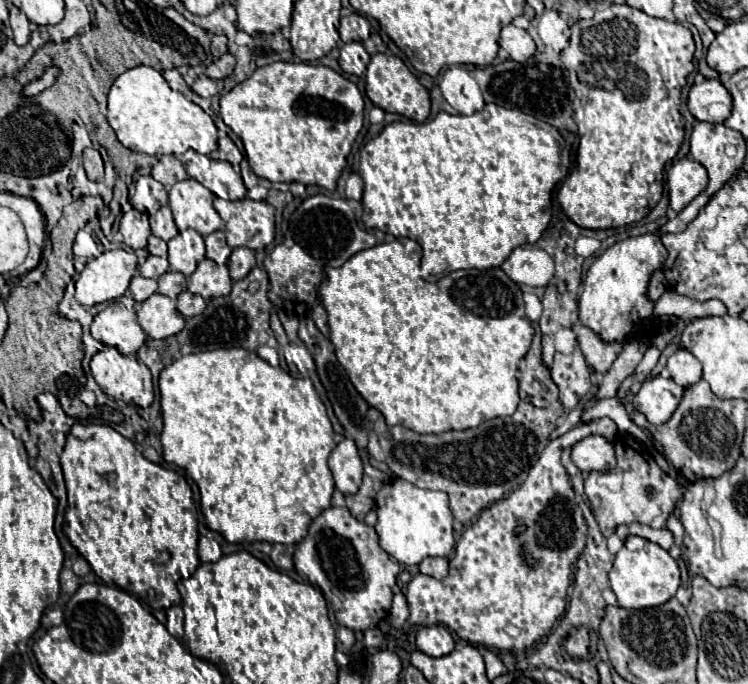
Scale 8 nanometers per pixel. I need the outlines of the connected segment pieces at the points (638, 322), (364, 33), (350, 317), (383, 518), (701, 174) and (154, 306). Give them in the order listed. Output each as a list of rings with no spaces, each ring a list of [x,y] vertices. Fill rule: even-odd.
[[[656,233],[628,237],[608,247],[586,273],[580,293],[580,321],[604,343],[622,343],[626,337],[652,337],[658,333],[654,301],[648,297],[648,283],[654,271],[664,267],[668,253]]]
[[[344,13],[342,19],[340,19],[340,39],[344,43],[350,43],[350,41],[364,41],[370,37],[370,23],[366,17],[362,15],[356,16],[358,13]]]
[[[392,239],[392,241],[386,241],[382,245],[376,245],[376,247],[370,247],[370,249],[364,249],[360,253],[352,255],[342,267],[328,267],[326,269],[326,277],[320,283],[320,299],[328,311],[330,341],[334,345],[334,353],[338,357],[338,363],[348,373],[356,391],[366,399],[366,403],[370,407],[376,407],[384,415],[388,425],[402,425],[402,427],[412,429],[416,433],[440,435],[446,431],[472,429],[472,427],[476,427],[488,419],[512,415],[520,403],[520,397],[518,397],[518,385],[520,385],[518,383],[518,361],[528,353],[532,337],[534,337],[532,323],[524,311],[520,287],[500,267],[482,269],[482,271],[460,269],[460,271],[448,273],[438,283],[428,283],[420,277],[420,259],[422,259],[422,247],[416,241]]]
[[[390,479],[376,495],[376,531],[382,549],[402,565],[418,565],[426,557],[450,557],[454,549],[454,517],[444,491],[420,489],[404,479]]]
[[[686,157],[670,167],[666,183],[670,191],[670,207],[674,211],[682,211],[698,193],[706,189],[708,173],[700,163]]]
[[[154,293],[138,309],[138,323],[152,339],[166,339],[184,329],[184,317],[170,297]]]

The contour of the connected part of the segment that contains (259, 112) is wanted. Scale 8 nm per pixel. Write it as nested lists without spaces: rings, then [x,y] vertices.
[[[276,61],[252,73],[220,99],[220,115],[224,123],[240,137],[252,171],[268,181],[318,185],[328,191],[336,189],[338,177],[346,167],[346,157],[364,121],[364,99],[358,87],[340,73],[324,65]]]

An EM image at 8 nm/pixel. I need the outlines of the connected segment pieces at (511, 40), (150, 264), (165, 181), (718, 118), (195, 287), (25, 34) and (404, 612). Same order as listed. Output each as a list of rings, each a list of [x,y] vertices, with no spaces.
[[[506,25],[502,29],[500,47],[506,49],[510,53],[510,57],[514,61],[520,61],[520,63],[528,61],[532,57],[532,53],[536,51],[536,45],[534,45],[532,37],[524,29],[518,29],[514,25]]]
[[[150,255],[146,259],[144,265],[140,265],[140,275],[142,277],[150,277],[150,279],[158,279],[162,273],[166,273],[169,269],[168,259],[164,257],[156,257],[156,255]]]
[[[155,155],[158,163],[152,169],[152,177],[160,181],[166,189],[170,189],[176,181],[182,181],[188,177],[184,165],[174,155]]]
[[[704,79],[692,85],[688,93],[688,109],[698,121],[724,123],[732,113],[732,97],[716,79]]]
[[[200,261],[196,271],[188,277],[188,291],[202,295],[206,301],[212,297],[224,297],[232,289],[232,279],[226,267],[216,265],[214,261]]]
[[[8,3],[8,9],[10,9],[10,25],[12,25],[12,31],[14,31],[16,45],[28,45],[28,39],[30,39],[28,17],[20,9],[16,9],[12,3]]]
[[[402,593],[394,595],[394,601],[392,601],[391,609],[388,612],[388,619],[391,627],[396,627],[396,629],[402,629],[404,621],[408,619],[408,605],[406,605]]]

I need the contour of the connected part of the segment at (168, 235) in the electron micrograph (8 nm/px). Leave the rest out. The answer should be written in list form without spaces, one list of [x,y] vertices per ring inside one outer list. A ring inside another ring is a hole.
[[[164,205],[156,215],[150,217],[150,225],[152,225],[152,233],[164,241],[170,241],[178,233],[174,219],[172,219],[172,211],[168,205]]]

